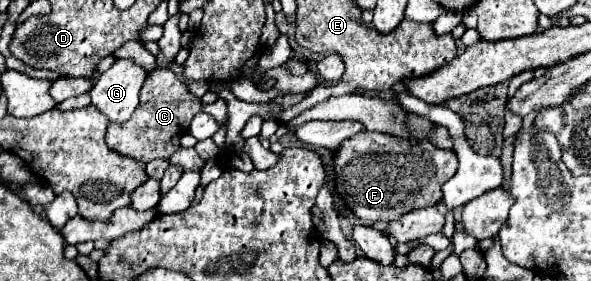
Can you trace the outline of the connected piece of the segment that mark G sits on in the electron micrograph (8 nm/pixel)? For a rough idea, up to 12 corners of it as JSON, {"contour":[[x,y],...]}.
{"contour":[[116,59],[90,91],[92,103],[122,123],[138,107],[146,69]]}

